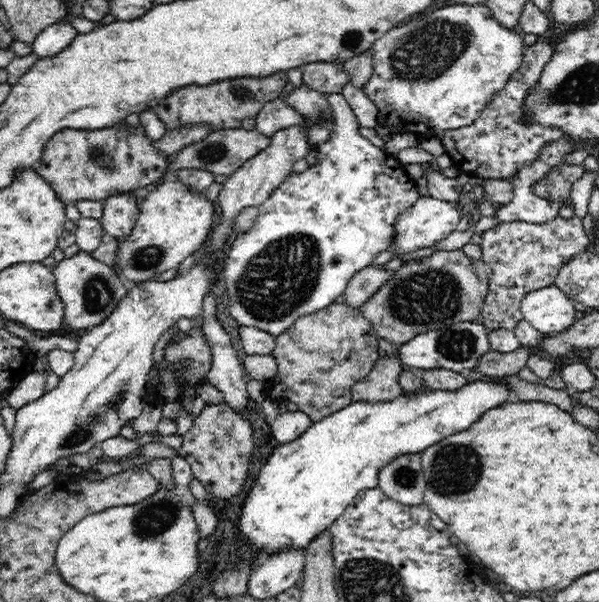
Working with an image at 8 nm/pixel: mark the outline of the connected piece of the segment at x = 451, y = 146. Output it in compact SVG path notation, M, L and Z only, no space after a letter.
M538 41L527 46L520 68L512 73L506 86L497 92L489 106L480 112L480 116L471 125L462 129L445 130L438 134L445 152L461 173L470 175L480 182L485 179L509 180L517 175L522 165L537 156L546 141L555 141L563 136L562 129L558 127L522 121L524 120L524 107L522 107L524 98L528 96L528 90L532 90L534 84L538 84L538 78L544 66L550 62L552 54L553 50L547 43Z

